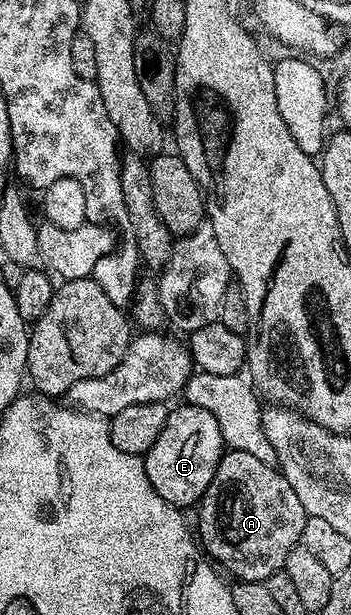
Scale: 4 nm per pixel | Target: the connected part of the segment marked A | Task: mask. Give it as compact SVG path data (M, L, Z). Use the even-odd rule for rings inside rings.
M228 449L218 463L218 471L214 471L210 487L198 502L199 509L198 541L203 552L221 570L229 569L236 581L267 582L270 575L281 572L285 568L286 557L291 549L301 544L300 536L309 518L298 500L298 495L294 495L294 487L290 487L290 483L275 464L237 449Z

